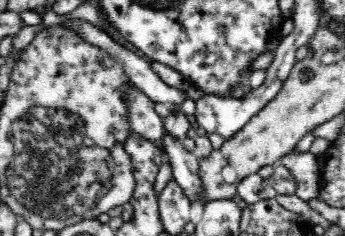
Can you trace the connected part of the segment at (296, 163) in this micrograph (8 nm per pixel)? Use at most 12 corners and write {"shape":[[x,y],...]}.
{"shape":[[293,150],[278,164],[307,202],[320,195],[318,158]]}

